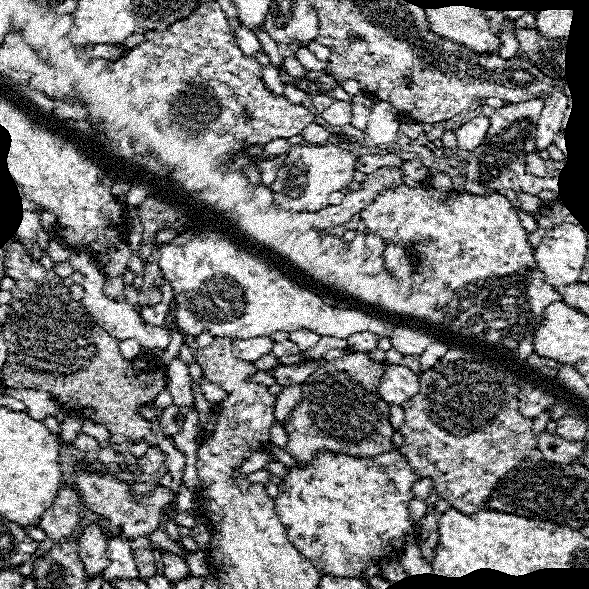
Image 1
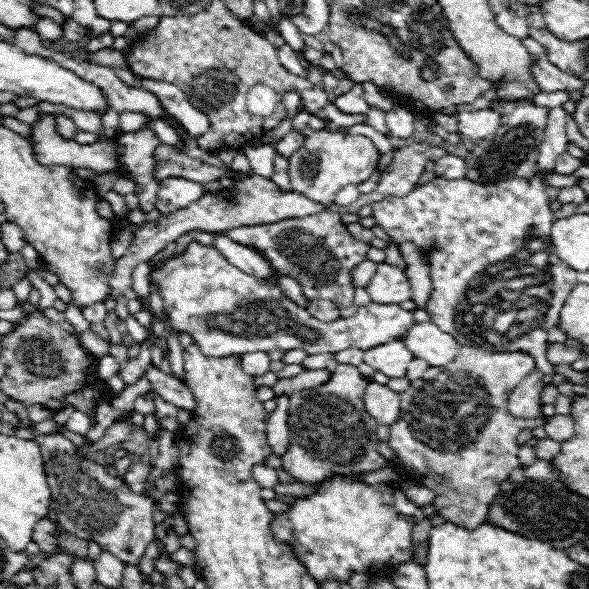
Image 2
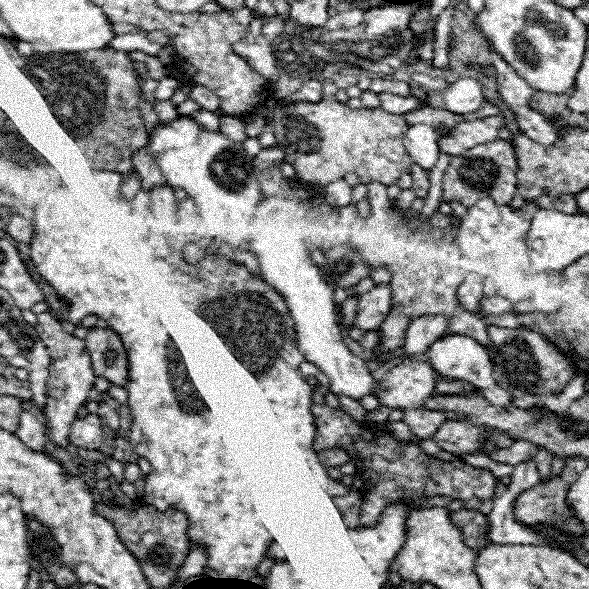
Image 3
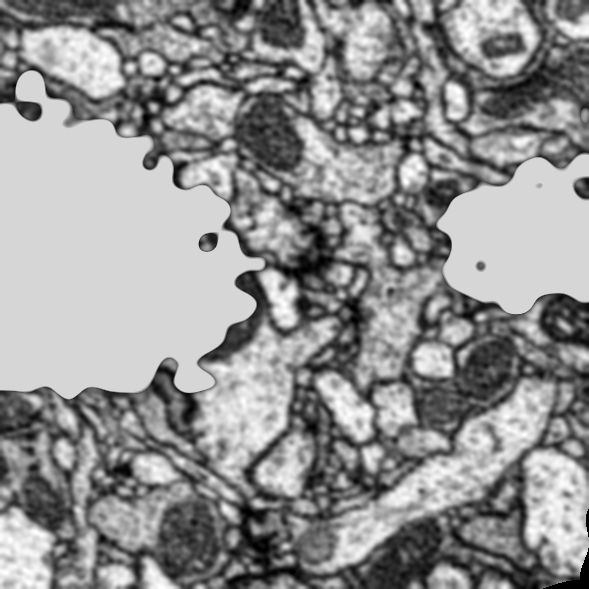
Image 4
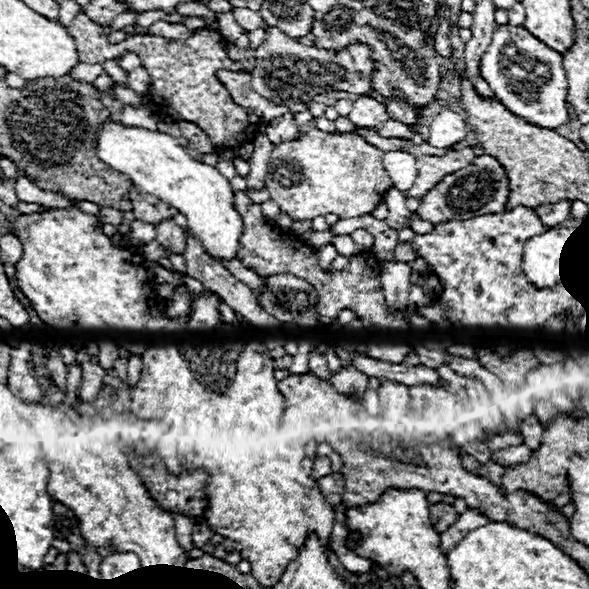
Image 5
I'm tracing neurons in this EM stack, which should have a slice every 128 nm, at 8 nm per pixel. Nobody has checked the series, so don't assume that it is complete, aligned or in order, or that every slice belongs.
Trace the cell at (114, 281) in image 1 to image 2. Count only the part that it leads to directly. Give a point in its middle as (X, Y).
(97, 312)

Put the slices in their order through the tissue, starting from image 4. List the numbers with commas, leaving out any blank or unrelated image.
4, 3, 5, 2, 1

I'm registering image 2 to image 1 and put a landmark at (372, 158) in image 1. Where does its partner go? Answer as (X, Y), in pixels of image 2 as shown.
(386, 147)

